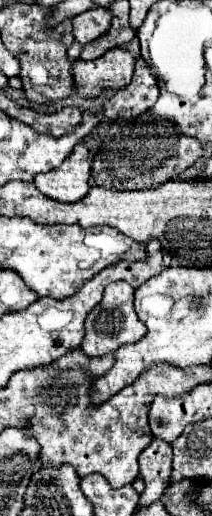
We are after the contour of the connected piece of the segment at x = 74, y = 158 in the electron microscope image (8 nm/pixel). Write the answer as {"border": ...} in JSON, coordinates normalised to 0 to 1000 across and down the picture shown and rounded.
{"border":[[[358,277],[321,300],[321,324],[274,324],[170,339],[170,362],[236,386],[349,393],[425,366],[425,297],[396,277]]]}

